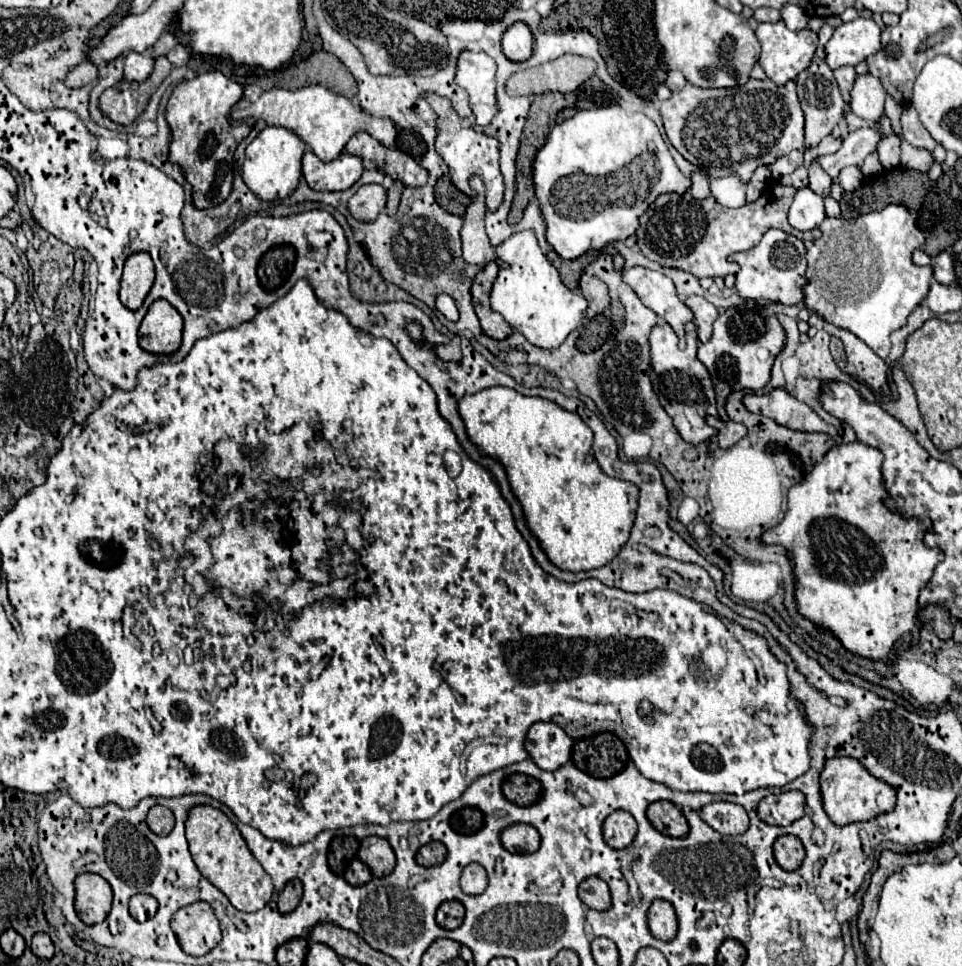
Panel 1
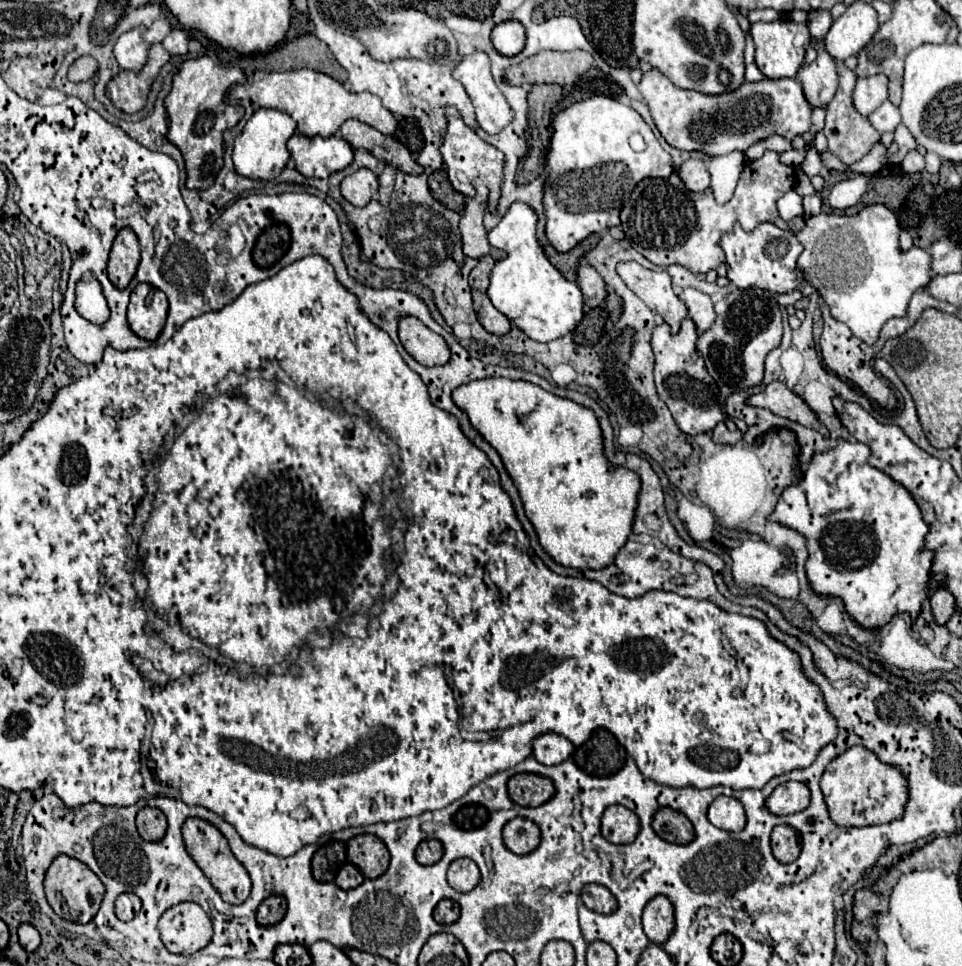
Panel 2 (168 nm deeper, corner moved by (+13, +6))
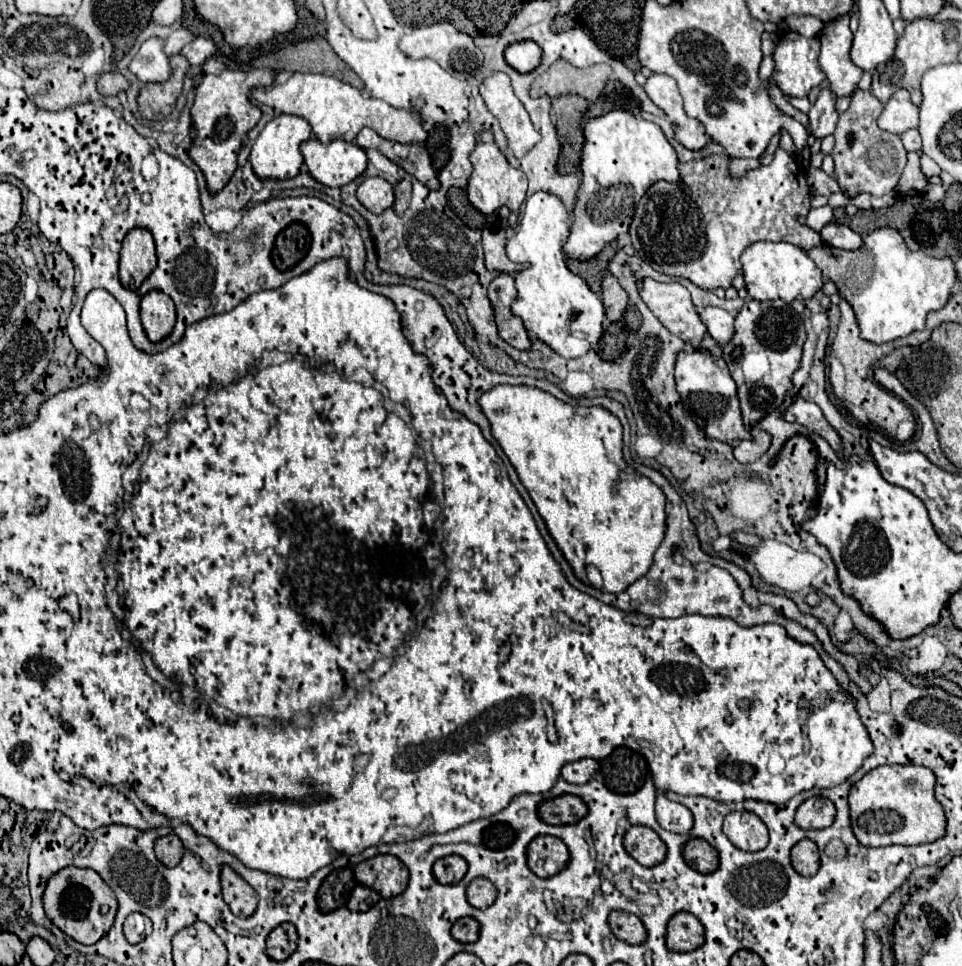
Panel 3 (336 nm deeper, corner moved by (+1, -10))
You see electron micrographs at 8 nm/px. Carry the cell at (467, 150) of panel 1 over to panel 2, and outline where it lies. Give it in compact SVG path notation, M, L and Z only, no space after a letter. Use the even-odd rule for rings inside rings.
M458 112L448 114L448 134L444 138L444 144L440 146L440 152L444 156L444 162L446 162L446 168L448 168L448 178L454 186L454 190L462 192L464 196L474 196L476 190L472 186L472 180L480 178L490 188L488 208L490 208L490 212L496 212L502 176L504 176L504 154L498 148L494 148L492 144L484 142L472 128L468 128Z

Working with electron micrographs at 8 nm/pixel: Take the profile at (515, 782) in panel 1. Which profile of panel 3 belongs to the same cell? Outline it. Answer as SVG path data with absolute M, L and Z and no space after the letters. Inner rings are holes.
M562 794L538 804L538 816L546 824L572 824L584 818L586 804L578 796Z

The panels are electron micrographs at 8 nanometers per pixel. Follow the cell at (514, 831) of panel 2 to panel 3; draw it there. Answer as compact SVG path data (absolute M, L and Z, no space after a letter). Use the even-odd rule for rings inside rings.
M536 836L528 844L526 858L528 858L528 868L536 876L548 878L548 876L554 876L556 872L560 872L566 866L568 848L556 836Z

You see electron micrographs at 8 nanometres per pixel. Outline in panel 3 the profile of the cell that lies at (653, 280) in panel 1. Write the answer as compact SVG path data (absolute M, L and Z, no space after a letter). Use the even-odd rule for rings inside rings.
M642 278L636 282L636 286L644 304L672 334L680 336L692 348L700 346L706 326L698 318L690 292L682 284L660 284L652 278Z

